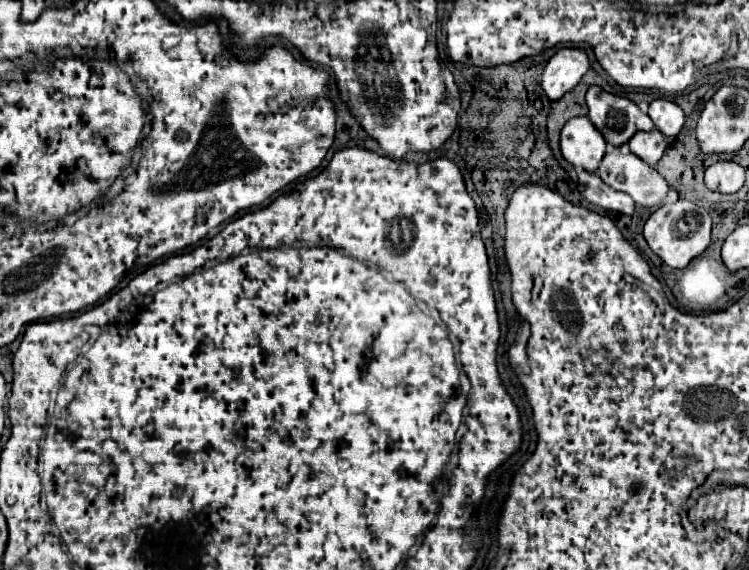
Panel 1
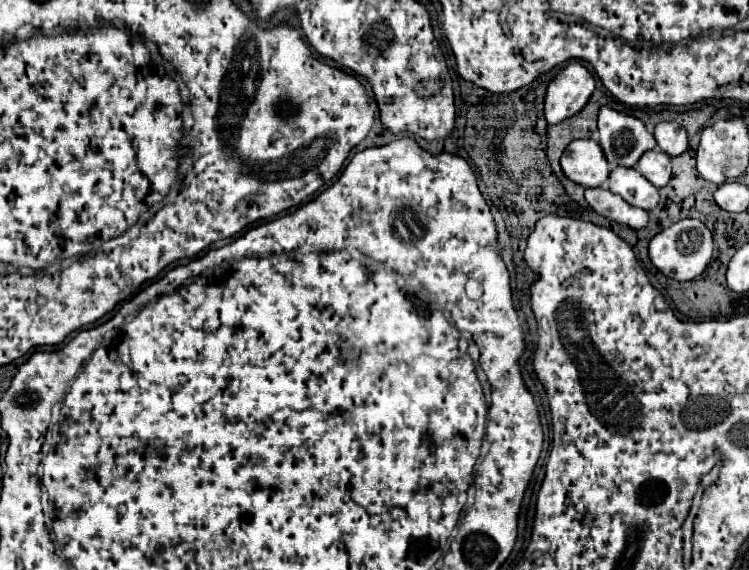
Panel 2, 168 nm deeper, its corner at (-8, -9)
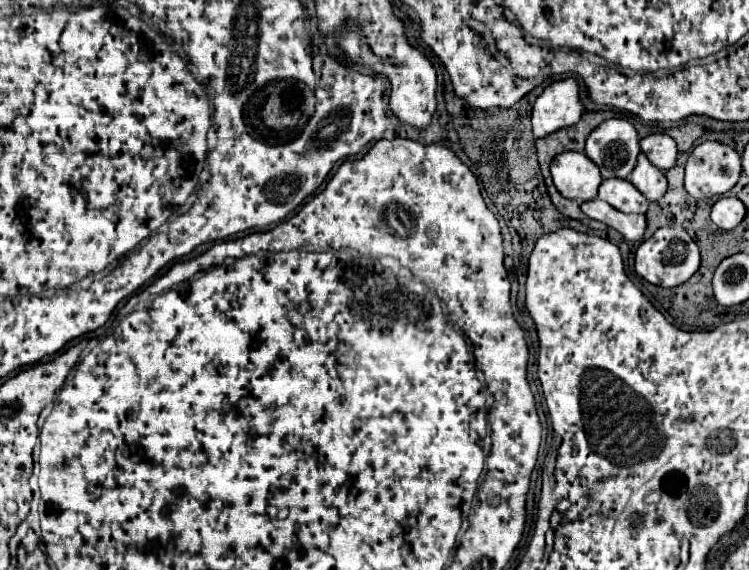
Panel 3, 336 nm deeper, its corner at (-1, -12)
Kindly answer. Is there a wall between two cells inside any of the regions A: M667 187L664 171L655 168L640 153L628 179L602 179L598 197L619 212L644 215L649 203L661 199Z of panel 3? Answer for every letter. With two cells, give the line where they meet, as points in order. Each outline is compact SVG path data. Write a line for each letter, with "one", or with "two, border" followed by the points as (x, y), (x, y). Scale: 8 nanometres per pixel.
A: two, border (628, 178), (630, 183), (650, 201)

